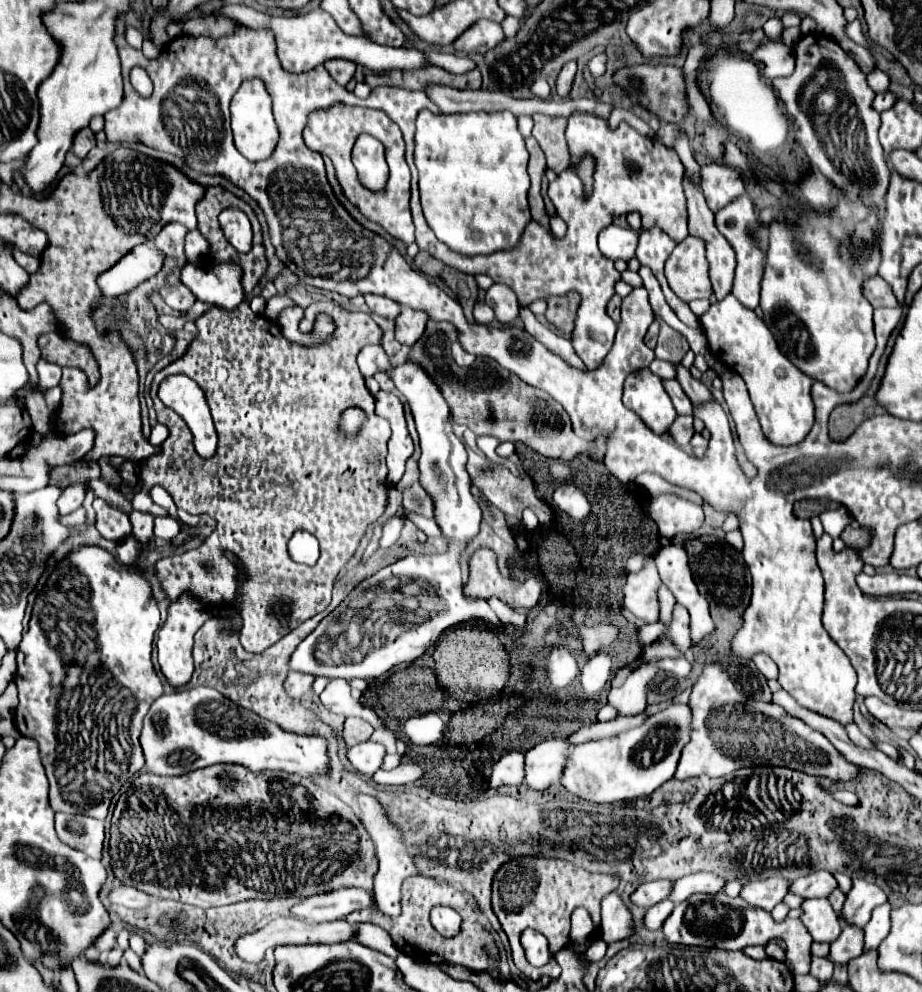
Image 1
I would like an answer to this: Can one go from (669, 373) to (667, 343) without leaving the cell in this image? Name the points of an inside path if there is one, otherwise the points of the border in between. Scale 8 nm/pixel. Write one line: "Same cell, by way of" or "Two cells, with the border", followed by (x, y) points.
Two cells, with the border (655, 358), (664, 361), (671, 361), (672, 363), (676, 364)

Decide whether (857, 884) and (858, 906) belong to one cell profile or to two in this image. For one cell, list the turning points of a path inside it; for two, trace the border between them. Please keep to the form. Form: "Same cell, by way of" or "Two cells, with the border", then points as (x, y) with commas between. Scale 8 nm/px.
Same cell, by way of (860, 895)

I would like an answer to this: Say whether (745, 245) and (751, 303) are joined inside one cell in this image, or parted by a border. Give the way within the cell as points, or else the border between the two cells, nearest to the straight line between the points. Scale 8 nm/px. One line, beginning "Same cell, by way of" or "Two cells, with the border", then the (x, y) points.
Same cell, by way of (742, 261)

